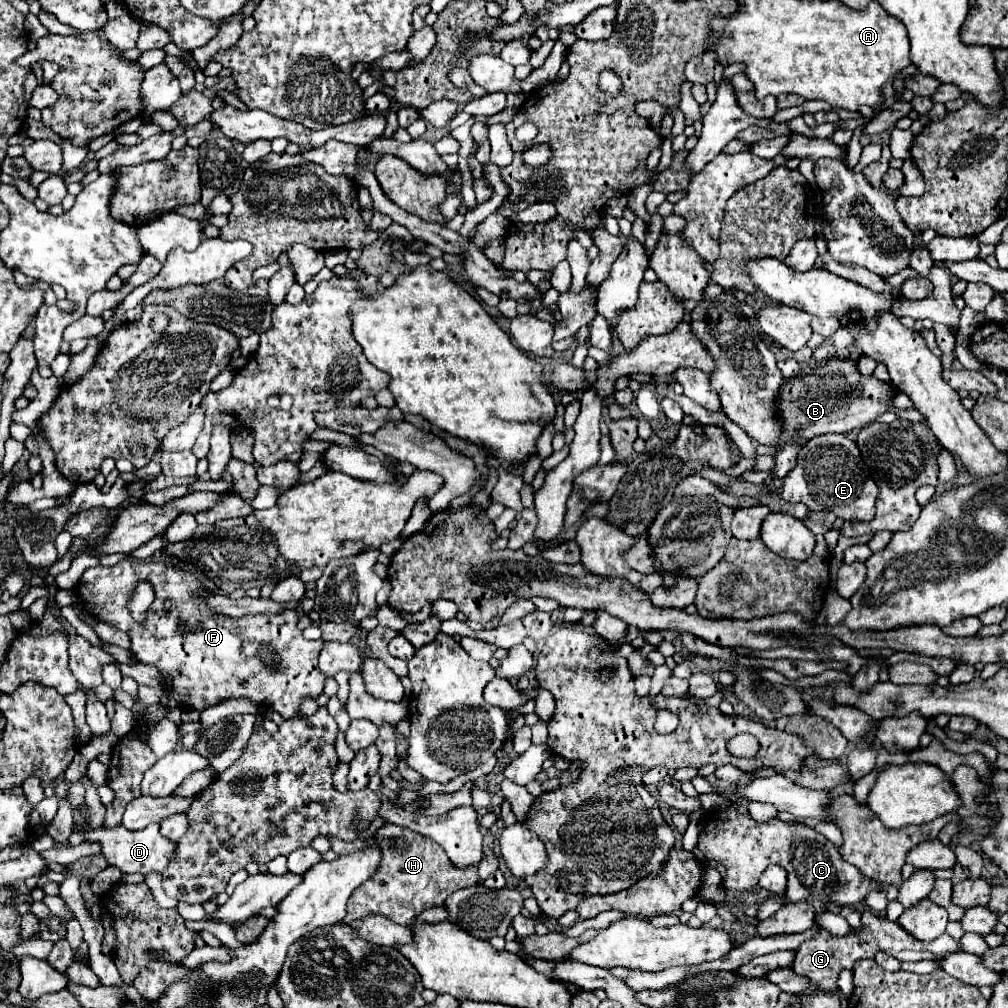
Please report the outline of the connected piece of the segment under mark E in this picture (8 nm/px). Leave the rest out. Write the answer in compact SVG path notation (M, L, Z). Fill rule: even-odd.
M824 434L808 440L800 450L796 468L782 480L784 500L802 502L812 512L832 510L838 518L848 522L870 522L876 516L878 486L864 464L856 442L844 434Z

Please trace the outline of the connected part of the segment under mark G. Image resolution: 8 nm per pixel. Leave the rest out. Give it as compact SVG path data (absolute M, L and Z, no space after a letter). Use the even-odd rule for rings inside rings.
M862 912L862 928L854 928L852 932L848 932L846 936L832 936L828 934L824 928L818 928L816 934L806 940L804 944L800 944L800 948L796 950L796 958L794 958L794 972L798 972L800 976L806 976L808 980L812 980L814 984L822 984L824 988L836 992L838 990L838 974L842 968L852 970L856 960L864 960L864 958L874 958L876 952L886 952L888 956L894 956L900 962L906 960L938 960L942 956L946 956L948 952L958 952L958 942L954 938L950 938L948 934L942 934L940 938L932 940L930 944L924 944L920 940L912 940L912 936L908 936L908 932L904 932L904 928L900 928L898 922L890 922L888 918L880 918L874 912Z

